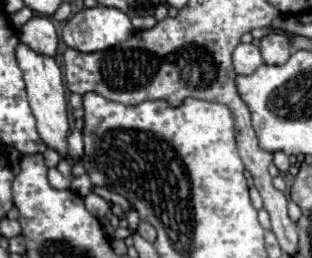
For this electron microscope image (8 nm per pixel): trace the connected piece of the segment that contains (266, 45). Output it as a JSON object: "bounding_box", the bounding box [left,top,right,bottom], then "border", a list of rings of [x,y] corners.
{"bounding_box":[260,32,290,64],"border":[[[270,32],[260,40],[260,52],[266,64],[284,64],[290,58],[290,40],[284,34]]]}

